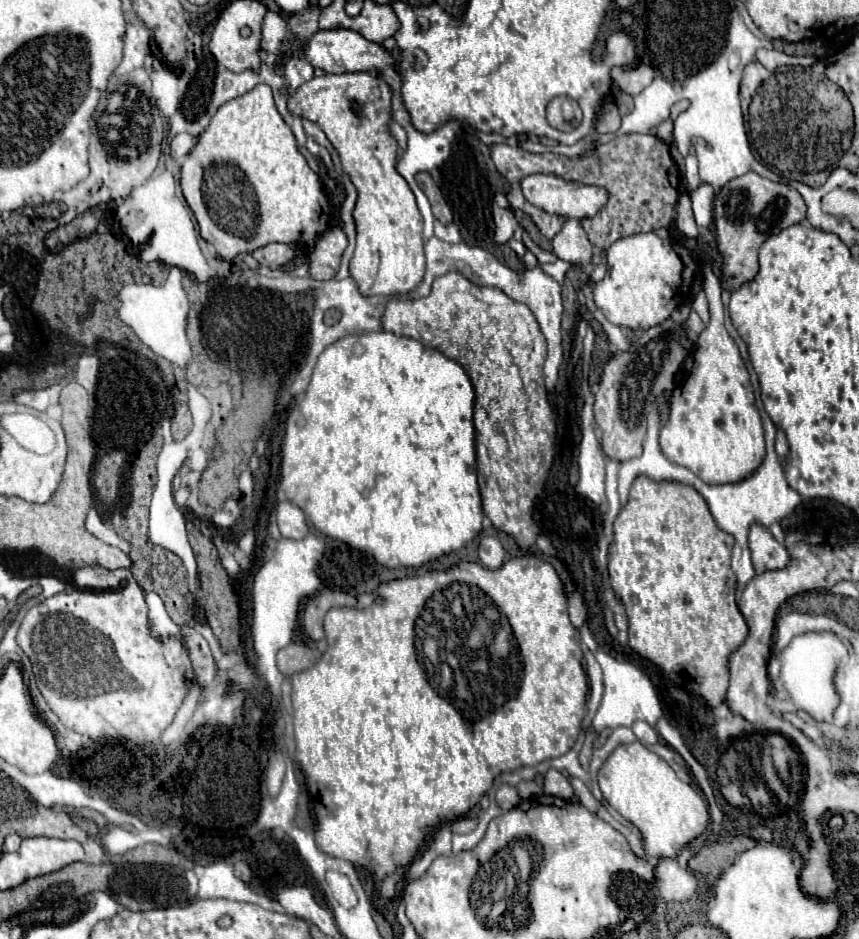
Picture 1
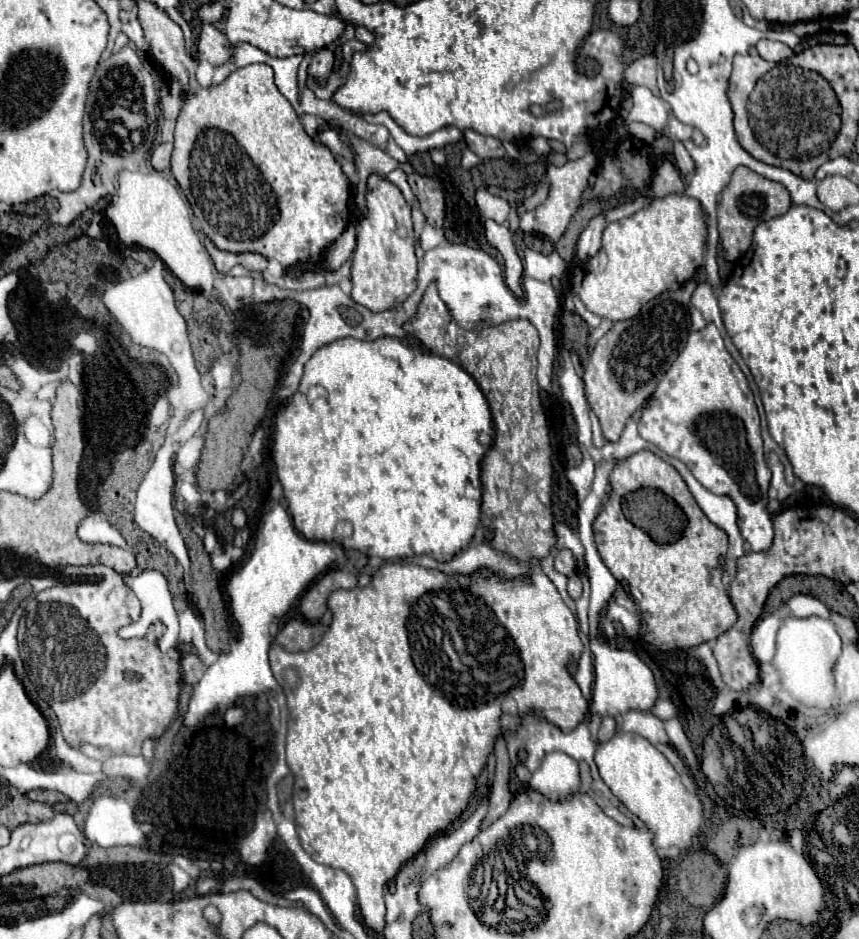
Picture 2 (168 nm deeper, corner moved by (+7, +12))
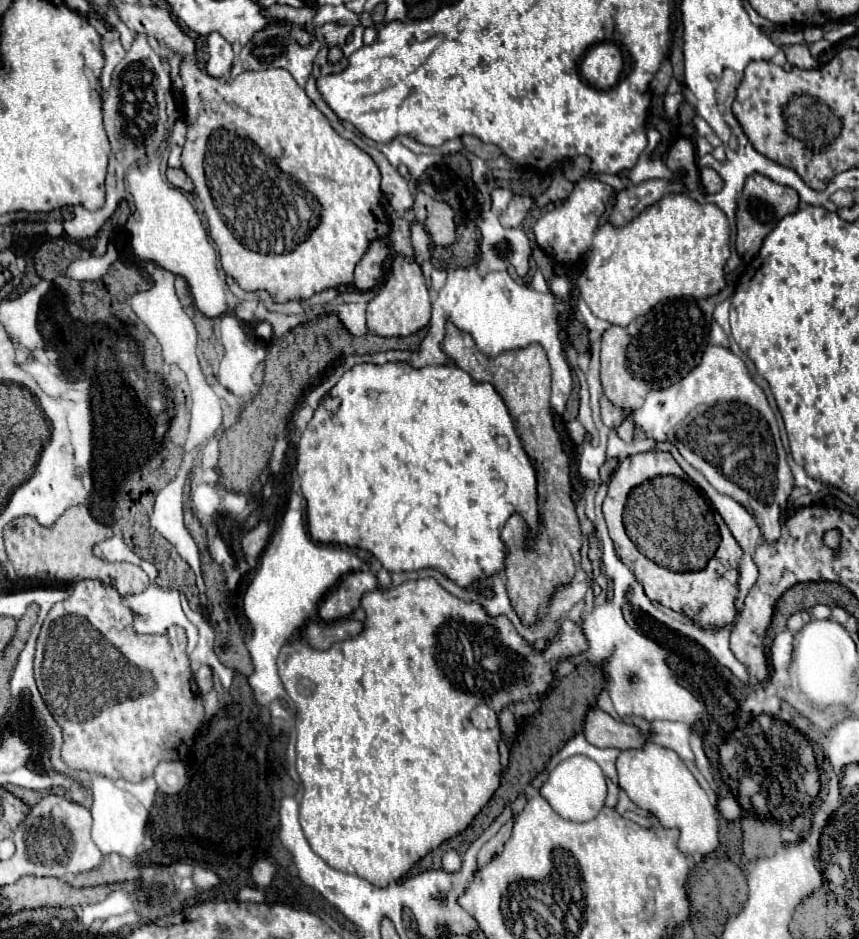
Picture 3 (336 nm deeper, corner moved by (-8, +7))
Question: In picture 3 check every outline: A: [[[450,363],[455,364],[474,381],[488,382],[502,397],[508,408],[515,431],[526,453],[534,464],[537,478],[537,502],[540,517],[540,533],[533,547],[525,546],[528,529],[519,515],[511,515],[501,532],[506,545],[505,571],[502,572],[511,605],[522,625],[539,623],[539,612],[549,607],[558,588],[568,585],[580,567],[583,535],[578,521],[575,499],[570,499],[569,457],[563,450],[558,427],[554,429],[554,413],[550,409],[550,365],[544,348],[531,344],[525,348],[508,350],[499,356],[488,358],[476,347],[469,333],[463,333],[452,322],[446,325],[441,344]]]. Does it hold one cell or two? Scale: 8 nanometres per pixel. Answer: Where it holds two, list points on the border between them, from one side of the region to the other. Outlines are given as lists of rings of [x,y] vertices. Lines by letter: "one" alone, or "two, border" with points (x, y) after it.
A: one

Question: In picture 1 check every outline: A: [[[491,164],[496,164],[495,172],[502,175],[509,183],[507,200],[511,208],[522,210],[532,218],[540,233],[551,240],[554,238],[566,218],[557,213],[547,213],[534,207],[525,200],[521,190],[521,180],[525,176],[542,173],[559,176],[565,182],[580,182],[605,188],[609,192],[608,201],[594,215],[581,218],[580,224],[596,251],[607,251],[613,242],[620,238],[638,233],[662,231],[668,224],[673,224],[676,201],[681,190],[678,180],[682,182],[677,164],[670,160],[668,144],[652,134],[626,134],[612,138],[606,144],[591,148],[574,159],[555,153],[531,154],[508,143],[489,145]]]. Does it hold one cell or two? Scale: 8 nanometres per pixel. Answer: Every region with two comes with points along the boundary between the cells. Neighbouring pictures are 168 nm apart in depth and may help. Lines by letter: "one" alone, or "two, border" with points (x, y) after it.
A: one

